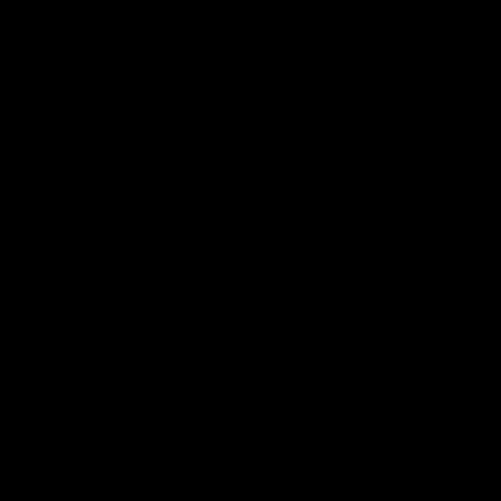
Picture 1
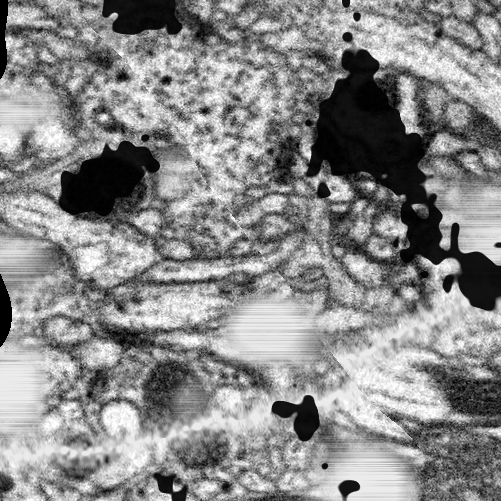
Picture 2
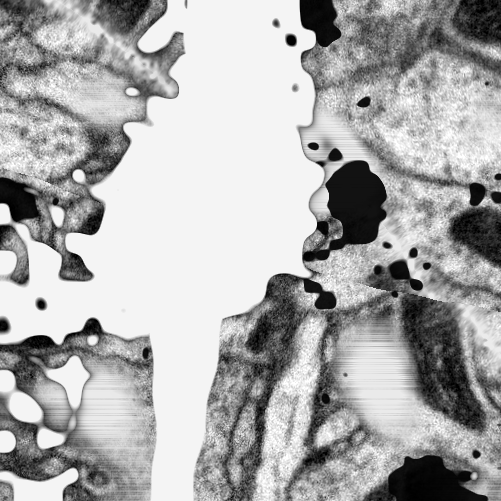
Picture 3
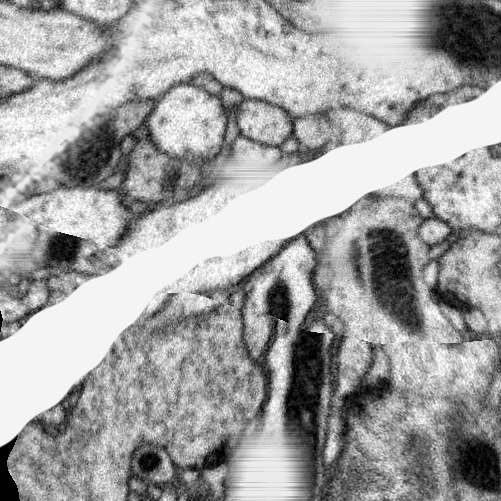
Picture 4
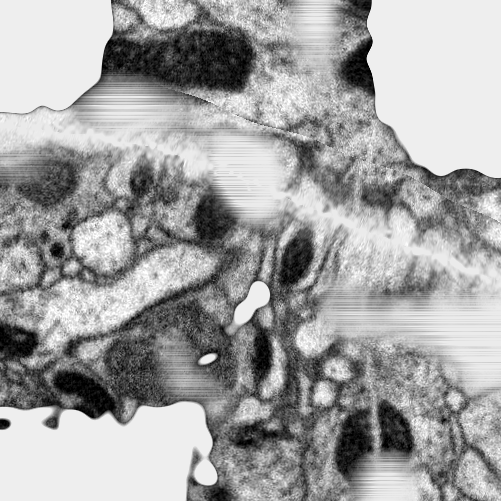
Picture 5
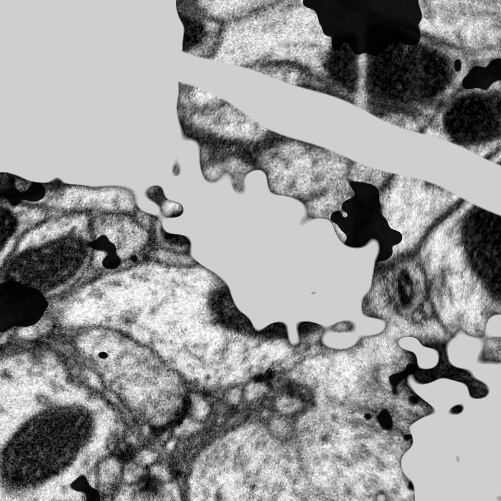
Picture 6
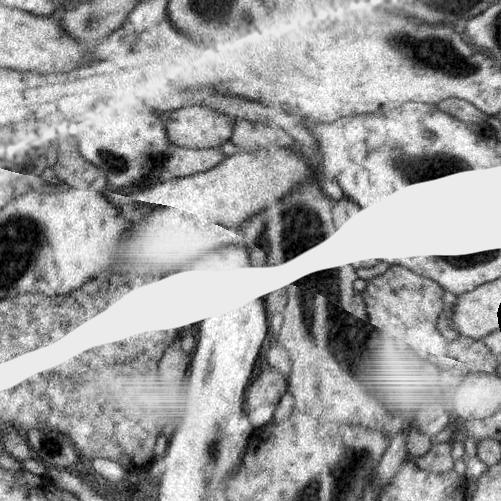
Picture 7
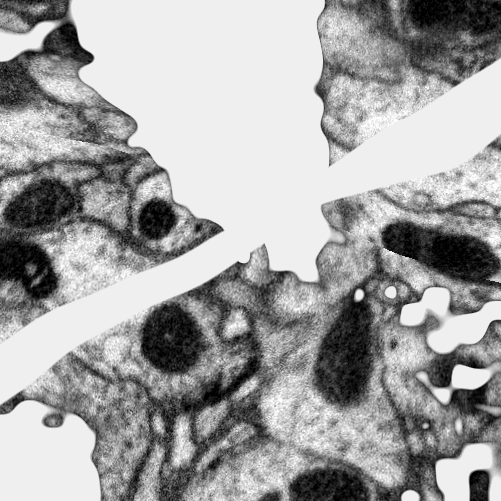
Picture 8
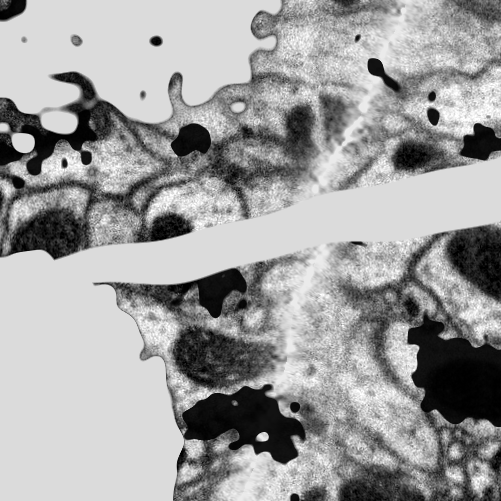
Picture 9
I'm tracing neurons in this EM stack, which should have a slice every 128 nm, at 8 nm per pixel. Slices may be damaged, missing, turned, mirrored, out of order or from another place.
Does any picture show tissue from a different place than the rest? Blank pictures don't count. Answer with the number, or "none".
2

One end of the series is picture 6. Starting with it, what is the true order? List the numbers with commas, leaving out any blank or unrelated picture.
6, 9, 8, 3, 7, 4, 5

